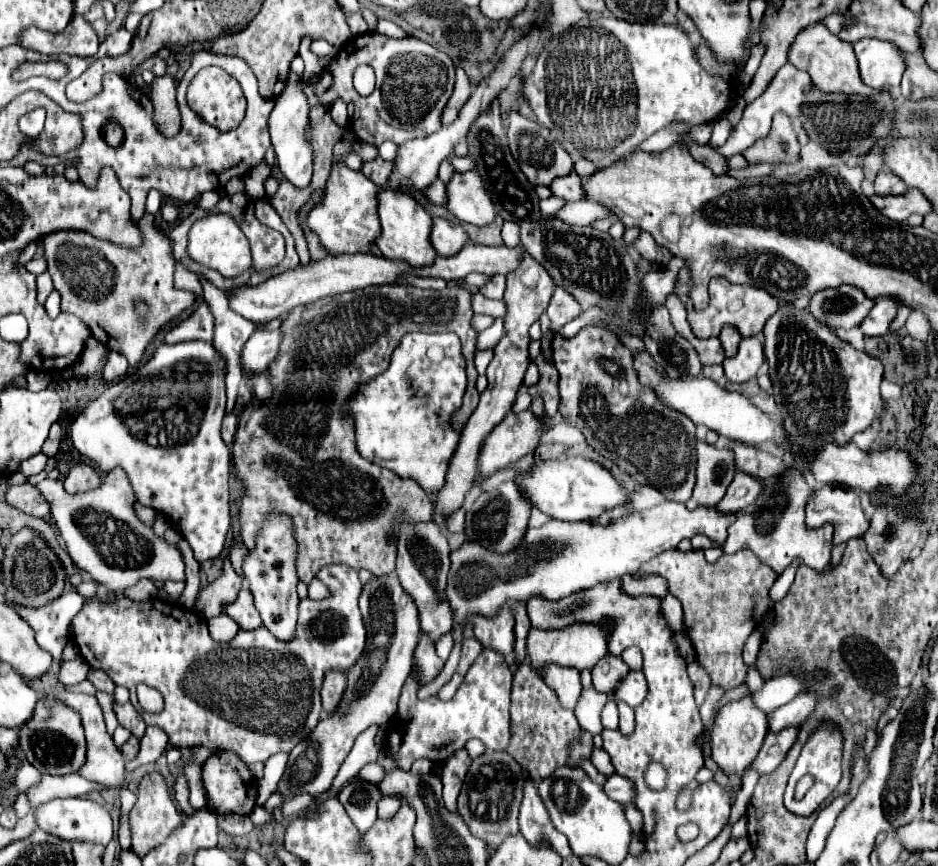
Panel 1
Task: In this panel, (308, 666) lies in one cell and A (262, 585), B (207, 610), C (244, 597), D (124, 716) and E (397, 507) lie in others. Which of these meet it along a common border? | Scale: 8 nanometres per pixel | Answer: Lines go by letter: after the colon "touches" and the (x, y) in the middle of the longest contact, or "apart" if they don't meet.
A: touches (276, 638)
B: touches (200, 615)
C: touches (251, 629)
D: touches (138, 713)
E: touches (337, 563)

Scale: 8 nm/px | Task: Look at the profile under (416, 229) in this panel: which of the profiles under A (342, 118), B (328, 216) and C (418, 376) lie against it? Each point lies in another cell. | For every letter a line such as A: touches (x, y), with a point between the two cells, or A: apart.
A: apart
B: touches (377, 215)
C: apart

